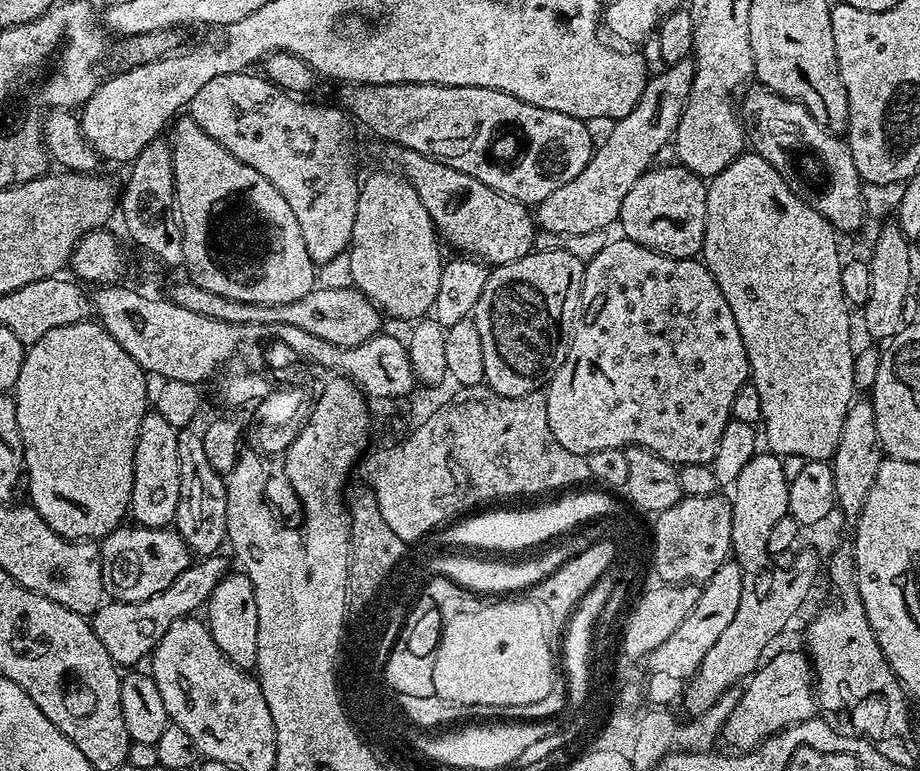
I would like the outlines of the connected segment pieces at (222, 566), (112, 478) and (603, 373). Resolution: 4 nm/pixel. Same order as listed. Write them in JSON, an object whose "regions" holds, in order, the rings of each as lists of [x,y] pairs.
{"regions":[[[[217,554],[207,558],[197,559],[189,564],[186,570],[182,570],[182,574],[178,574],[178,578],[174,578],[174,582],[166,590],[159,592],[154,598],[143,600],[142,602],[118,602],[113,600],[100,605],[97,612],[93,612],[90,617],[90,623],[94,634],[98,636],[103,646],[106,646],[107,654],[117,666],[123,664],[132,664],[128,666],[136,666],[140,659],[147,657],[152,649],[156,647],[157,642],[162,638],[162,634],[166,634],[166,630],[174,621],[180,619],[181,616],[191,616],[199,613],[207,605],[210,594],[214,590],[214,586],[218,586],[218,582],[223,576],[228,575],[230,565],[228,565],[229,557],[224,554]]],[[[89,318],[82,322],[70,322],[68,326],[58,326],[58,330],[50,330],[50,334],[42,334],[38,342],[27,345],[24,361],[22,362],[22,374],[18,374],[18,382],[14,389],[16,401],[16,413],[18,414],[18,430],[22,434],[24,443],[24,471],[26,473],[26,488],[32,495],[31,507],[42,514],[46,526],[54,530],[66,540],[91,540],[99,541],[109,536],[116,528],[125,523],[132,503],[132,487],[134,486],[134,446],[138,442],[138,426],[142,426],[144,413],[150,408],[150,392],[148,396],[148,380],[144,369],[122,350],[114,338],[110,338],[107,330],[95,319]]],[[[609,239],[608,245],[585,263],[580,314],[576,331],[572,333],[572,345],[566,354],[566,362],[562,362],[560,369],[552,375],[546,385],[546,414],[550,418],[550,430],[554,438],[558,438],[562,446],[566,446],[566,450],[574,450],[574,454],[579,456],[588,457],[591,452],[598,450],[626,449],[632,444],[637,444],[639,448],[650,450],[666,462],[677,466],[711,465],[718,450],[718,442],[722,442],[722,430],[726,430],[728,421],[732,419],[734,398],[737,397],[738,390],[742,390],[742,386],[750,380],[746,346],[742,334],[738,334],[738,322],[734,322],[730,302],[726,302],[726,294],[722,294],[718,282],[714,282],[710,270],[699,259],[675,260],[649,248],[643,248],[633,240],[619,239]]]]}

